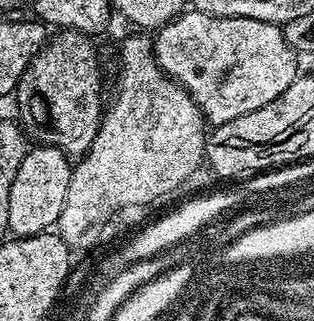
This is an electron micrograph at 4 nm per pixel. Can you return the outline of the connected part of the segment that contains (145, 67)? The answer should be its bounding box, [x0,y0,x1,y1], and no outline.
[56,31,208,250]

